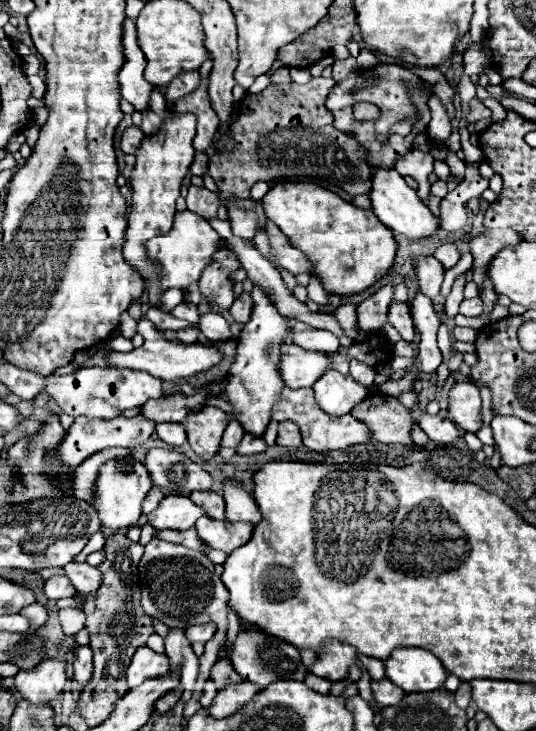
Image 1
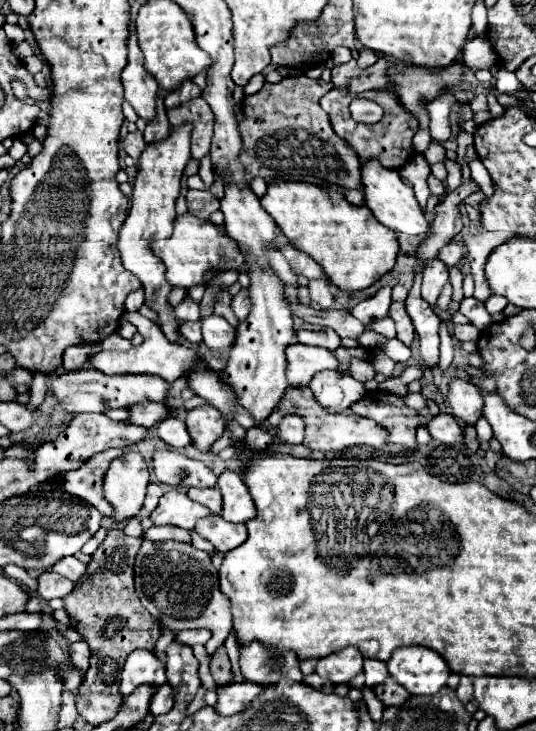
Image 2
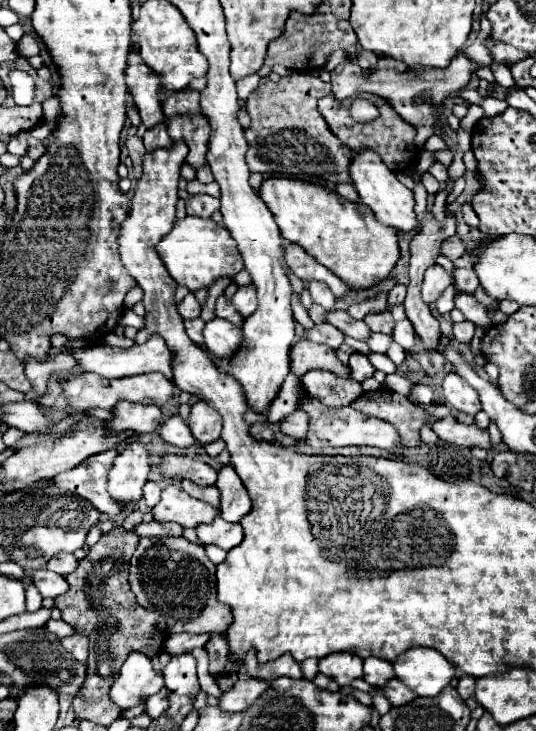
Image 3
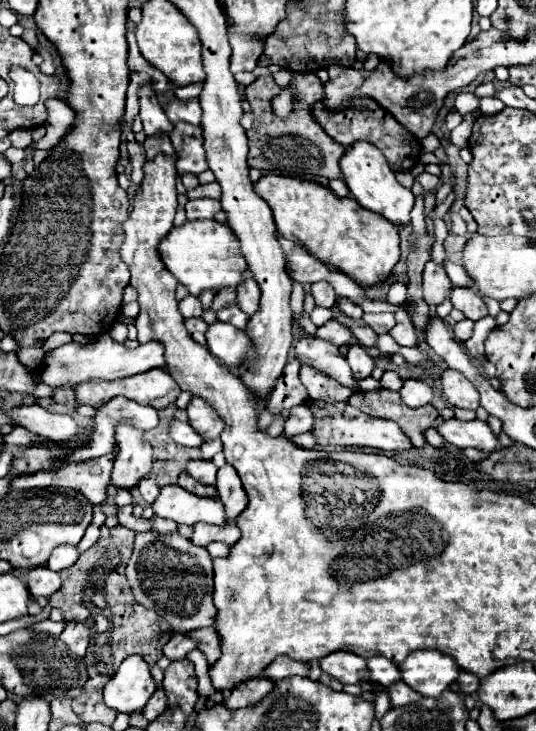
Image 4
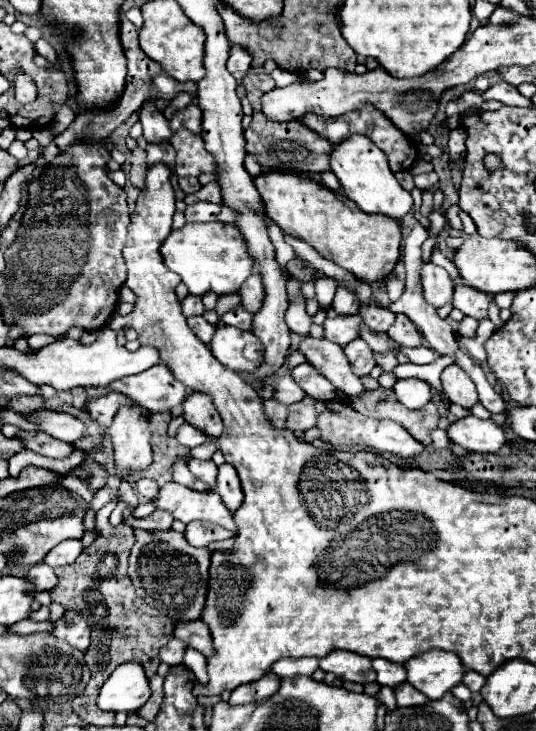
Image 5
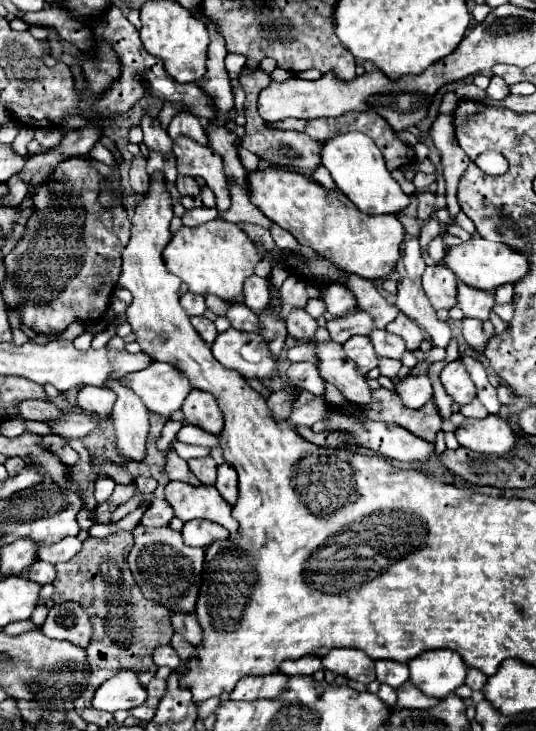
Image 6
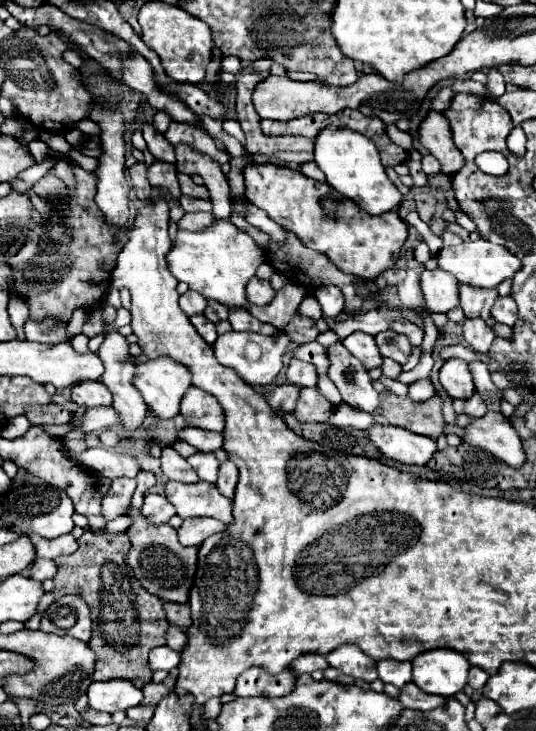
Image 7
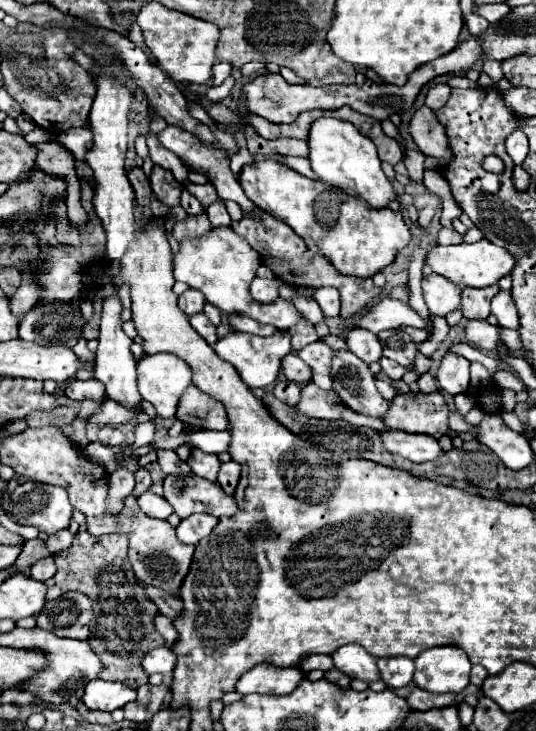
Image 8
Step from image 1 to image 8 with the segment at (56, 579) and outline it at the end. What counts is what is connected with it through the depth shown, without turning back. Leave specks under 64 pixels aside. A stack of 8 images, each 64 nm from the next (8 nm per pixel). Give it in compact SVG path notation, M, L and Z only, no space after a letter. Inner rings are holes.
M44 558L44 560L38 560L32 568L30 568L30 576L34 580L40 580L40 582L46 582L48 578L52 578L56 574L56 564L54 564L54 558Z

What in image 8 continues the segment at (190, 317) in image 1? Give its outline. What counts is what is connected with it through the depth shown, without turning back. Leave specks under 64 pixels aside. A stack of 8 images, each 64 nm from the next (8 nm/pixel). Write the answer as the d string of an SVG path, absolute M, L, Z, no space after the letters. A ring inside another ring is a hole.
M186 290L180 298L178 298L178 306L182 312L186 312L186 316L194 316L198 312L202 312L206 300L204 300L204 294L202 292L196 292L196 290Z

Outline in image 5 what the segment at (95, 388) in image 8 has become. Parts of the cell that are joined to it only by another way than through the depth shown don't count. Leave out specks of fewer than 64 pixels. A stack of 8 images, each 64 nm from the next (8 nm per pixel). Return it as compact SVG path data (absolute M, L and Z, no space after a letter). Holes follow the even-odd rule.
M108 392L104 396L96 396L96 400L86 398L84 406L88 408L90 416L96 422L100 422L102 430L106 430L112 424L112 418L114 418L118 406L122 406L122 404L130 404L130 400L126 396L122 396L122 394L118 394L118 392Z

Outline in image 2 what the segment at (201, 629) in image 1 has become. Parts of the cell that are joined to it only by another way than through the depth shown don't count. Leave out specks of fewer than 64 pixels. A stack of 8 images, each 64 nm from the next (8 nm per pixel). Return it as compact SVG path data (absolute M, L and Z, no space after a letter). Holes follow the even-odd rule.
M184 630L184 632L176 634L176 640L180 640L180 644L188 644L188 646L206 644L210 640L210 632L208 630Z

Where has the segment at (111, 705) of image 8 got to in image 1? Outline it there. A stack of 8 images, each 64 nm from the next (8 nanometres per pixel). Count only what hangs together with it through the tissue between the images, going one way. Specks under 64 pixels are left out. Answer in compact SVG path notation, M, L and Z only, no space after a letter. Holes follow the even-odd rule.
M142 646L132 656L132 662L126 670L126 682L128 688L134 688L140 686L146 678L166 676L166 672L168 672L168 658L164 654L152 652L148 646Z

